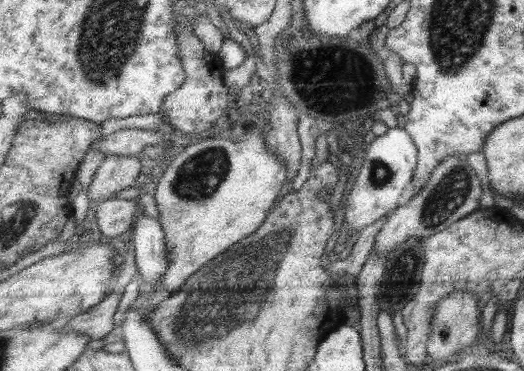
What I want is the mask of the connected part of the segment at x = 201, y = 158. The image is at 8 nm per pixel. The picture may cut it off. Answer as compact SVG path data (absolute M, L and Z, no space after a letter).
M248 130L243 140L233 140L228 134L193 141L166 165L156 184L154 198L165 235L169 269L160 279L160 290L179 292L181 286L201 267L209 264L223 251L251 233L259 230L270 210L279 200L279 191L286 180L286 165L268 149L266 141Z

